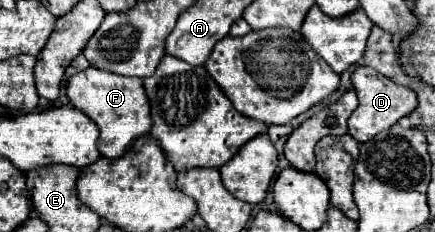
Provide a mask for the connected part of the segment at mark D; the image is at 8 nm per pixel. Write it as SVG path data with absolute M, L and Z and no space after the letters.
M359 66L353 72L351 82L353 82L353 88L357 90L359 106L349 118L349 134L359 142L367 142L373 136L377 136L379 132L391 128L399 118L411 114L417 106L417 98L415 98L413 90L407 90L407 88L391 82L389 78L383 78L379 72L375 72L367 66Z

